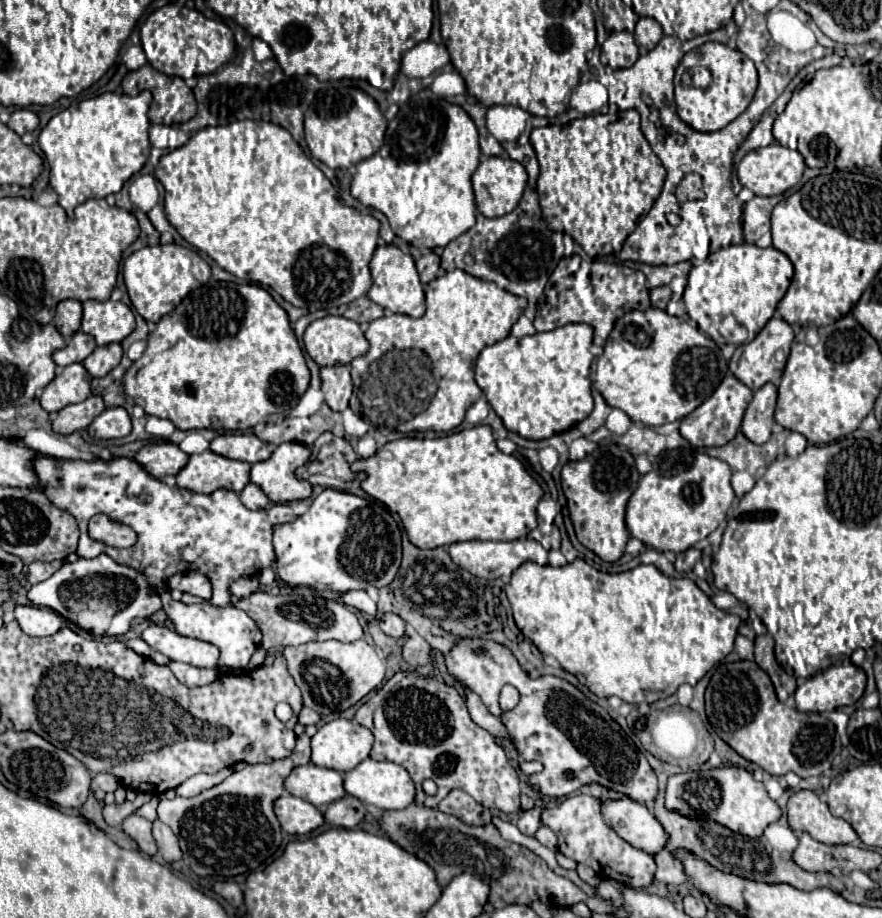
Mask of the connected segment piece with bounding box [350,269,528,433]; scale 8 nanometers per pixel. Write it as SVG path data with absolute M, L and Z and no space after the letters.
M460 269L444 273L424 287L426 313L420 319L390 315L370 321L366 339L370 349L366 355L352 361L352 379L356 379L356 395L362 403L362 415L376 427L388 427L402 433L410 431L438 431L446 433L464 421L468 407L482 395L474 381L474 361L480 351L508 337L510 327L527 307L527 301L512 295L494 283L476 279Z

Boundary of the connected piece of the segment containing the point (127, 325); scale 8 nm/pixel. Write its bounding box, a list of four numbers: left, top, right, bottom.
[82,301,134,345]

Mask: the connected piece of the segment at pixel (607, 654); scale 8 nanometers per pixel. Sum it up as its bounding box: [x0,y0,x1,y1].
[506,559,741,705]

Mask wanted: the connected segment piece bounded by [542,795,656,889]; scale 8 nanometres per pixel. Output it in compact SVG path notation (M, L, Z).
M574 795L550 807L542 813L542 823L550 827L558 837L558 851L566 857L574 859L576 863L590 865L600 877L616 879L632 889L644 889L652 883L656 873L656 861L652 855L632 847L626 843L618 833L604 821L602 817L602 801L590 795Z

